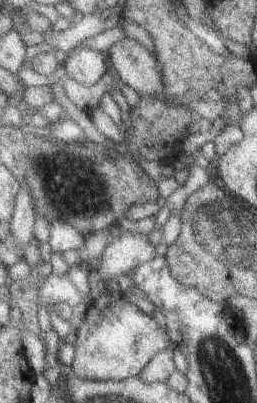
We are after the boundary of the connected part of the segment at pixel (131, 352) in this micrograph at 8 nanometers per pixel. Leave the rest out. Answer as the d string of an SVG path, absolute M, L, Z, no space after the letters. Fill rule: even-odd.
M108 291L90 302L85 321L77 329L75 338L75 356L72 361L72 371L80 376L94 380L124 380L140 377L144 367L171 343L166 327L161 327L158 321L141 311L133 302L133 291Z

